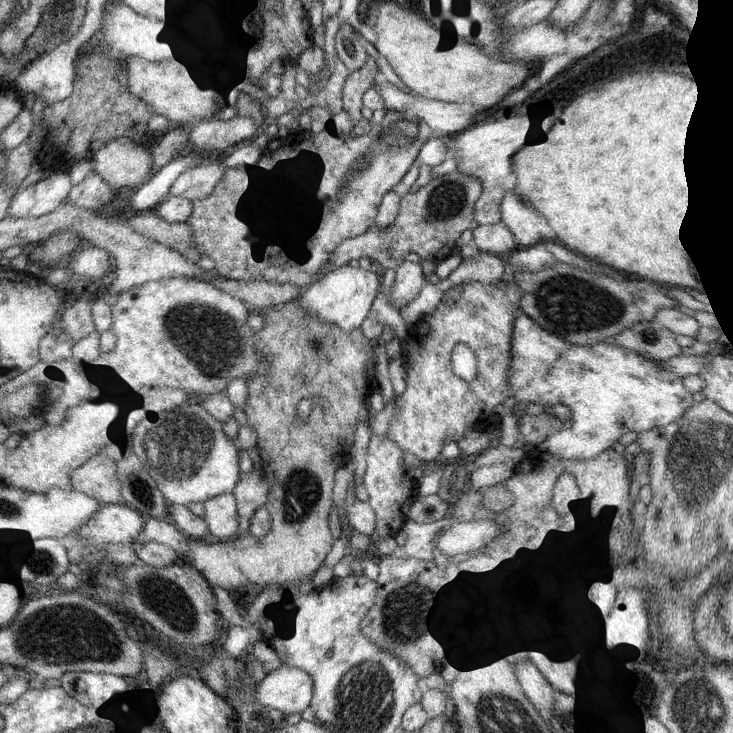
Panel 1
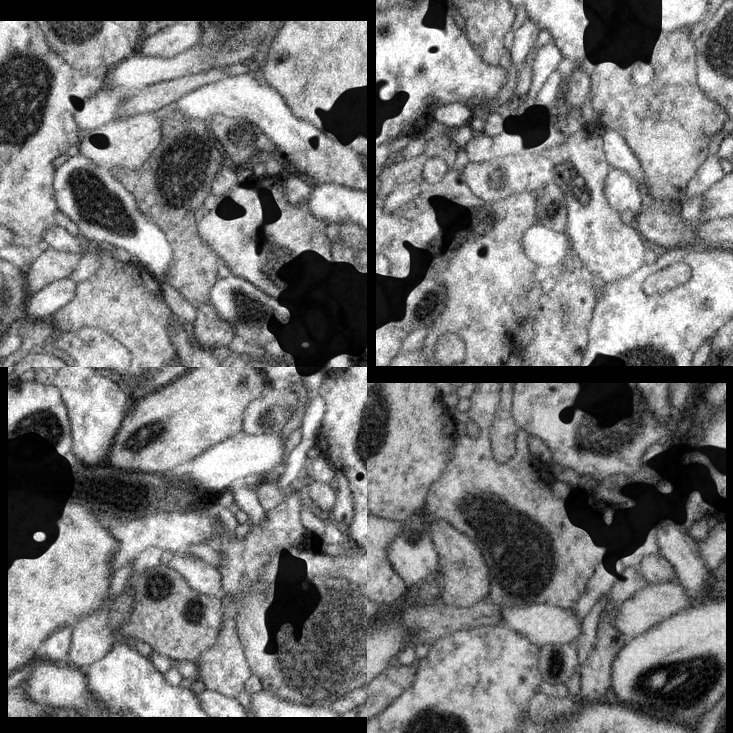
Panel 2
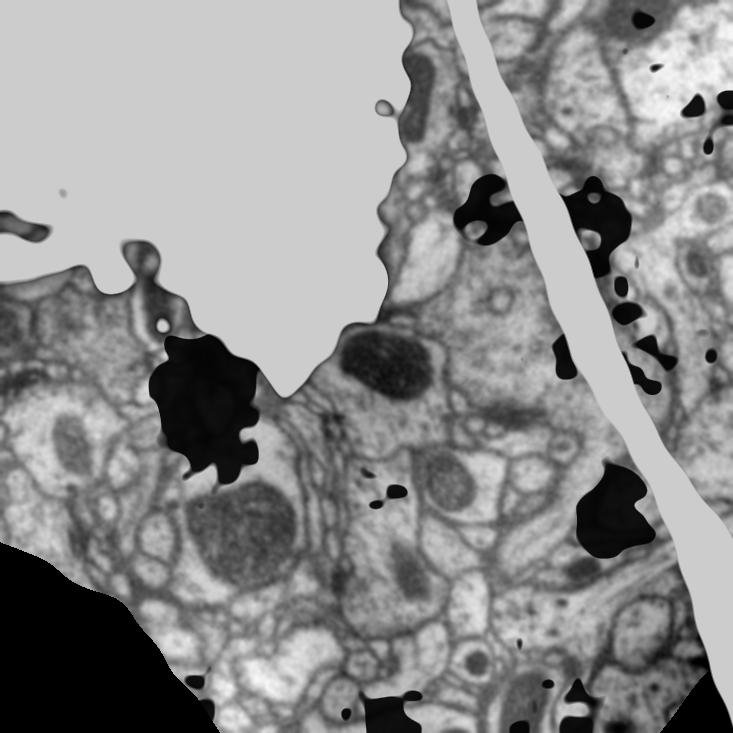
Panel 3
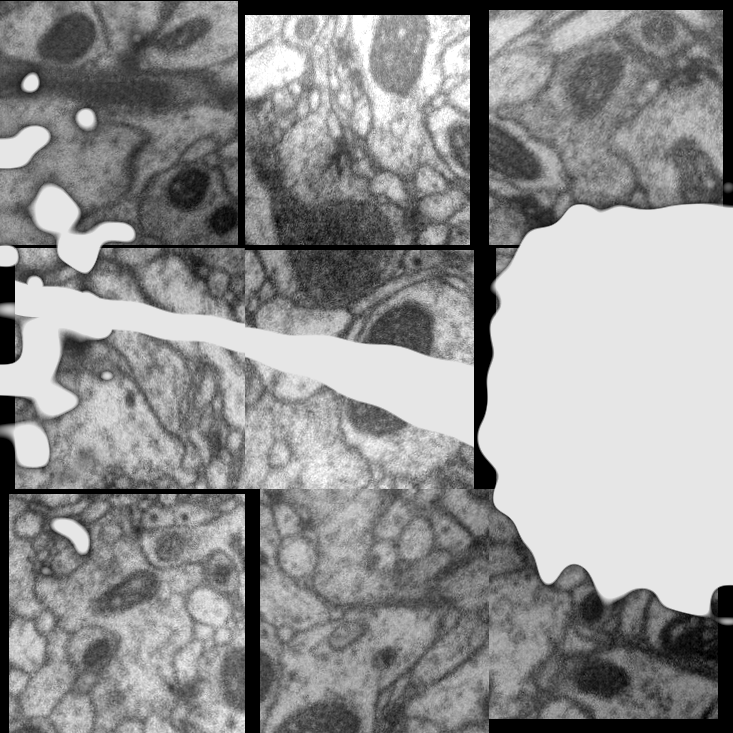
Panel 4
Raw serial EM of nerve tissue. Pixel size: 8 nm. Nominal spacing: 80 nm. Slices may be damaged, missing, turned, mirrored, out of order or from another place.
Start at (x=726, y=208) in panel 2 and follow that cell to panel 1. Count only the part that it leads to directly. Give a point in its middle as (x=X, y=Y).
(x=221, y=515)

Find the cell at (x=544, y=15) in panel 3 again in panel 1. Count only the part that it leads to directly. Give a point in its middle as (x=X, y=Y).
(x=519, y=218)

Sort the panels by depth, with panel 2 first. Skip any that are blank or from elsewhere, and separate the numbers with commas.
2, 4, 3, 1

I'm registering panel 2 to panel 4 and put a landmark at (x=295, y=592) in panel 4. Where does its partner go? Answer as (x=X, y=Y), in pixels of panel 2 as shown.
(x=617, y=232)

